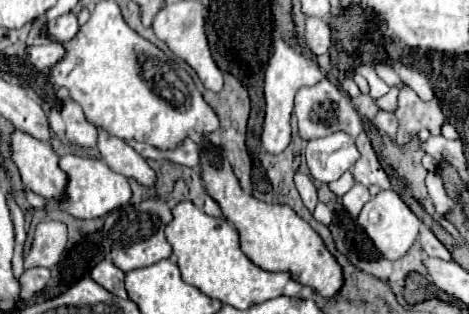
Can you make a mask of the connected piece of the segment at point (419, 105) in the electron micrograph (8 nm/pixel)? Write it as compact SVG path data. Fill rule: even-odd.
M405 87L399 93L399 107L395 114L400 123L396 141L401 145L418 135L419 129L429 129L433 135L439 135L439 129L445 121L439 101L433 99L429 103L423 103L411 87Z

